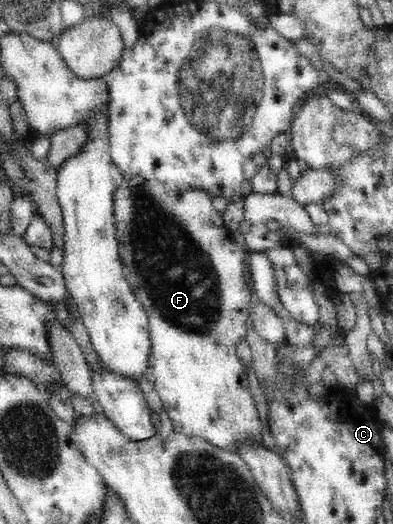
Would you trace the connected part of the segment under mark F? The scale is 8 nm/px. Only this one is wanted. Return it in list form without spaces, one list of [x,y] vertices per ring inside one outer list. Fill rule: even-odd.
[[[122,173],[122,183],[116,185],[113,203],[113,219],[116,227],[116,238],[118,238],[118,253],[122,260],[124,277],[128,280],[138,301],[142,303],[149,319],[150,340],[152,340],[152,360],[148,381],[152,383],[157,391],[163,409],[168,413],[174,427],[173,432],[188,437],[200,437],[206,444],[217,449],[222,449],[232,454],[238,454],[241,446],[247,444],[256,448],[264,448],[264,437],[262,437],[262,421],[258,415],[256,403],[252,393],[248,390],[247,369],[244,362],[237,354],[237,345],[240,339],[246,335],[246,318],[248,301],[250,301],[249,289],[245,283],[245,271],[241,264],[242,256],[239,246],[236,246],[229,237],[230,232],[224,225],[222,214],[214,210],[212,196],[207,191],[192,188],[190,186],[170,180],[150,180],[142,174]]]

